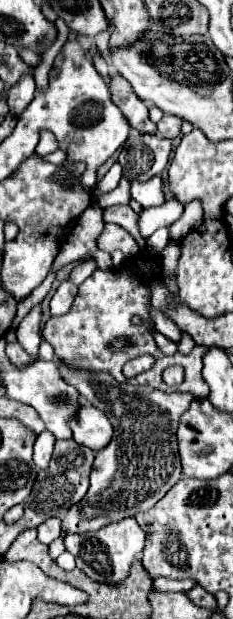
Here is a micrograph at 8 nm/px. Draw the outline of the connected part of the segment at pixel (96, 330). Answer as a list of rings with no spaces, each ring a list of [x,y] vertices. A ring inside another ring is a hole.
[[[137,253],[135,259],[127,259],[127,267],[131,271],[133,277],[137,279],[129,279],[123,271],[125,269],[109,269],[109,271],[101,271],[97,269],[91,277],[87,277],[81,285],[79,285],[79,293],[71,305],[71,311],[67,311],[65,315],[59,315],[59,317],[51,317],[47,323],[45,323],[45,329],[43,329],[43,339],[47,339],[53,349],[55,349],[55,355],[69,367],[79,367],[79,369],[89,369],[89,371],[107,371],[111,373],[119,383],[133,383],[133,385],[151,385],[159,391],[185,391],[185,393],[191,393],[195,397],[207,397],[209,395],[209,387],[205,383],[205,379],[201,377],[201,355],[205,353],[203,346],[196,345],[195,351],[191,355],[181,355],[181,353],[175,353],[171,357],[165,357],[157,345],[155,345],[155,339],[153,339],[153,319],[149,315],[149,307],[151,307],[151,287],[147,281],[143,281],[141,277],[155,277],[159,279],[165,289],[171,293],[171,301],[173,297],[179,297],[177,295],[177,287],[175,287],[175,277],[167,277],[165,271],[161,269],[159,265],[159,257],[157,255],[147,255],[147,253]],[[133,315],[139,315],[143,319],[143,327],[139,325],[133,325],[131,323],[131,317]],[[119,337],[125,337],[131,345],[129,349],[125,349],[123,353],[111,353],[109,351],[109,345],[111,341],[119,339]],[[137,355],[153,355],[155,357],[155,365],[141,373],[141,377],[135,377],[135,379],[127,379],[123,377],[121,369],[123,365],[137,357]],[[169,365],[181,365],[185,369],[185,381],[177,387],[169,387],[163,383],[163,377],[161,373],[169,367]]]

